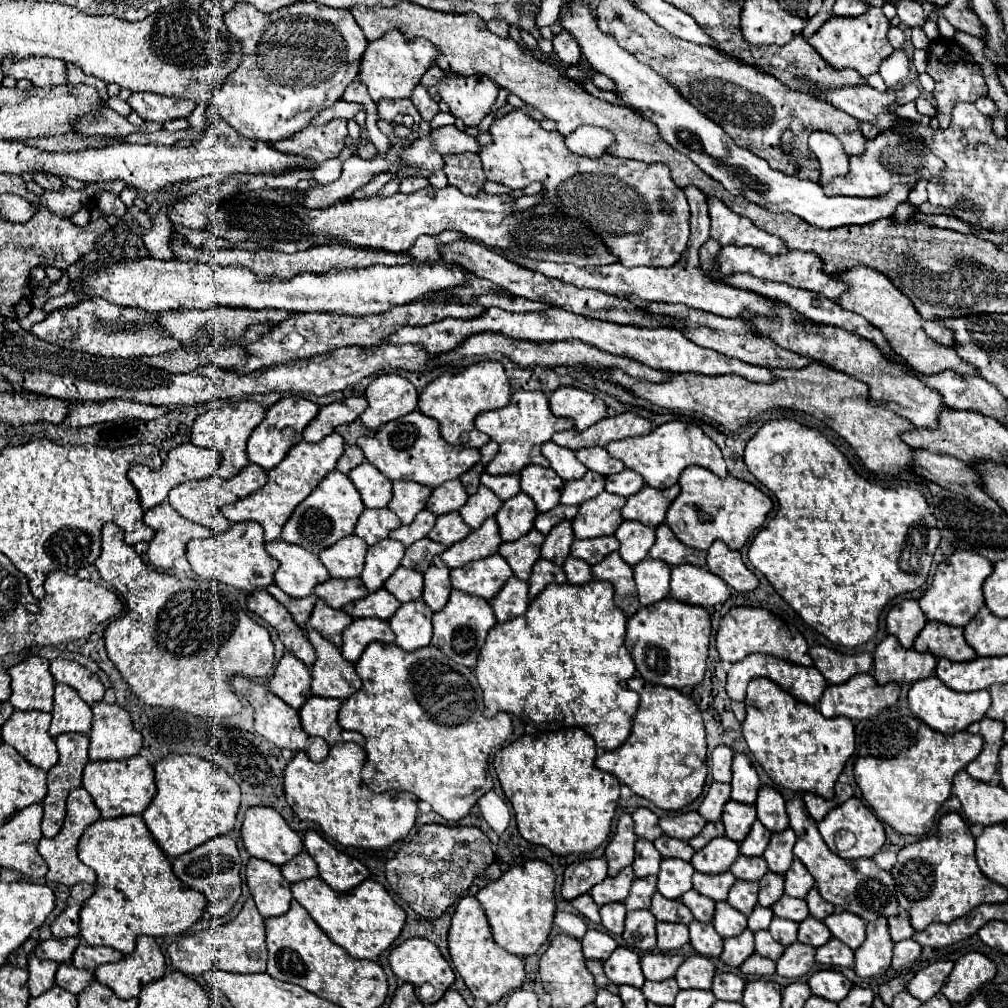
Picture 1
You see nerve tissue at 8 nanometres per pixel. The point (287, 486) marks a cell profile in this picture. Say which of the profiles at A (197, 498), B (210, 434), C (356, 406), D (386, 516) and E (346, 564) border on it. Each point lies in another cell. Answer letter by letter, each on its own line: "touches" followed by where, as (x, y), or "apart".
A: touches (242, 497)
B: apart
C: touches (319, 440)
D: apart
E: apart

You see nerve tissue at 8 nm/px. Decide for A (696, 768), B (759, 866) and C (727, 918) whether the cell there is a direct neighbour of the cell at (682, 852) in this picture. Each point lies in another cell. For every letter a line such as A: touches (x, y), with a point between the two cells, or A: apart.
A: apart
B: apart
C: apart

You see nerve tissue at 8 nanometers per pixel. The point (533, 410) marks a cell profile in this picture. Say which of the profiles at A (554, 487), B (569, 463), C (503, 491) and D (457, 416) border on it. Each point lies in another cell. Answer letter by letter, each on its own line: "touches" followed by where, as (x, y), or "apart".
A: touches (534, 463)
B: touches (543, 454)
C: touches (501, 474)
D: touches (489, 410)

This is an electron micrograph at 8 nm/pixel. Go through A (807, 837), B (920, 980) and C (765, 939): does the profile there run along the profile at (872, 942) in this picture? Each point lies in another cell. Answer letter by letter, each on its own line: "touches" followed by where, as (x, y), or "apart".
A: touches (877, 918)
B: apart
C: apart

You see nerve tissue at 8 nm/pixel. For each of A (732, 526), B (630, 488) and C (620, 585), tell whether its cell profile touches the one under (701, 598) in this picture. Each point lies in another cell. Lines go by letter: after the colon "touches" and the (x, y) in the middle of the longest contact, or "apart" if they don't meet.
A: apart
B: apart
C: apart

